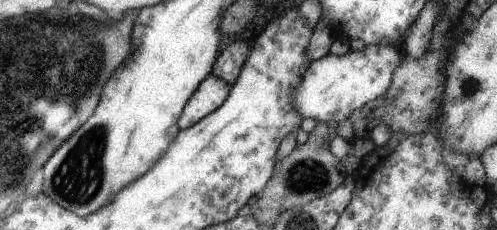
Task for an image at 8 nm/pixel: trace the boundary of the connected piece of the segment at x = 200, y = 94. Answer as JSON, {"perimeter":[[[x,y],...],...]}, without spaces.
{"perimeter":[[[214,74],[208,76],[187,101],[187,105],[179,117],[179,129],[188,129],[194,124],[198,124],[209,113],[215,112],[227,99],[228,93],[231,93],[228,82]]]}

